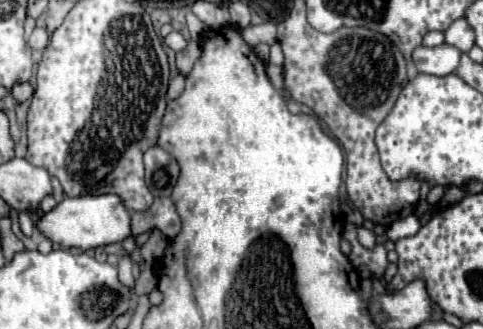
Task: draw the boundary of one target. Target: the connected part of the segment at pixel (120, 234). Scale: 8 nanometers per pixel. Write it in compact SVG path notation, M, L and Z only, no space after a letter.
M115 194L103 196L65 196L53 210L43 212L43 216L35 222L35 228L49 238L51 242L61 244L63 248L97 248L113 242L123 242L131 236L129 228L129 210L121 204L121 198Z

